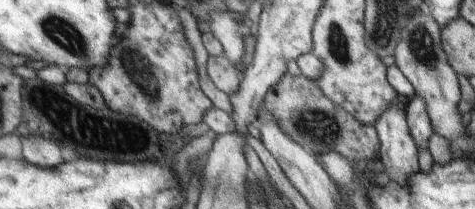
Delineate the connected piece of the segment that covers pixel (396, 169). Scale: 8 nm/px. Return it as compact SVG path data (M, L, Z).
M403 97L397 104L391 104L375 123L382 140L380 160L385 167L383 177L389 175L399 183L420 169L417 146L407 123L406 100Z

